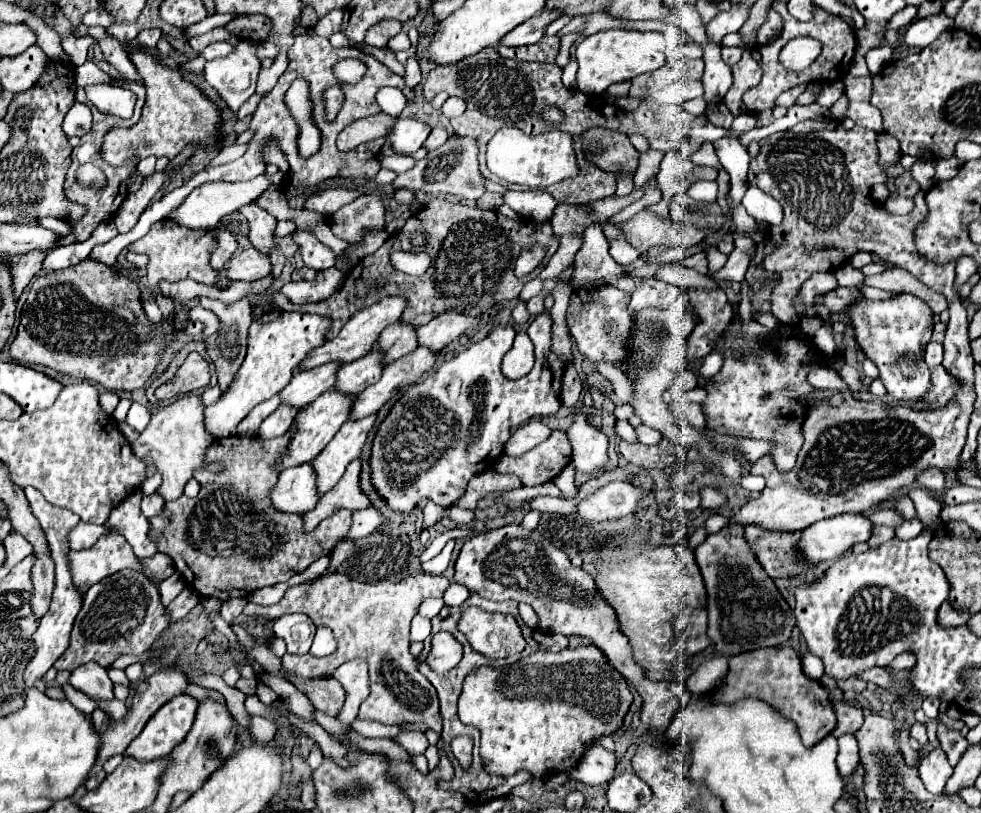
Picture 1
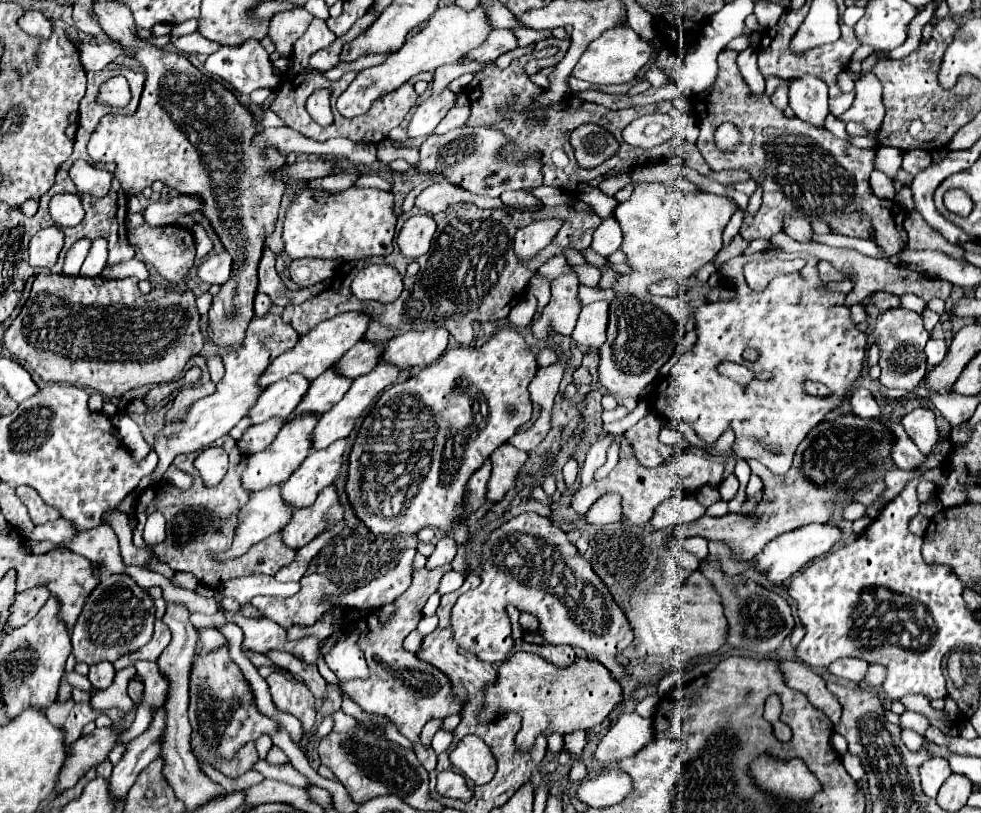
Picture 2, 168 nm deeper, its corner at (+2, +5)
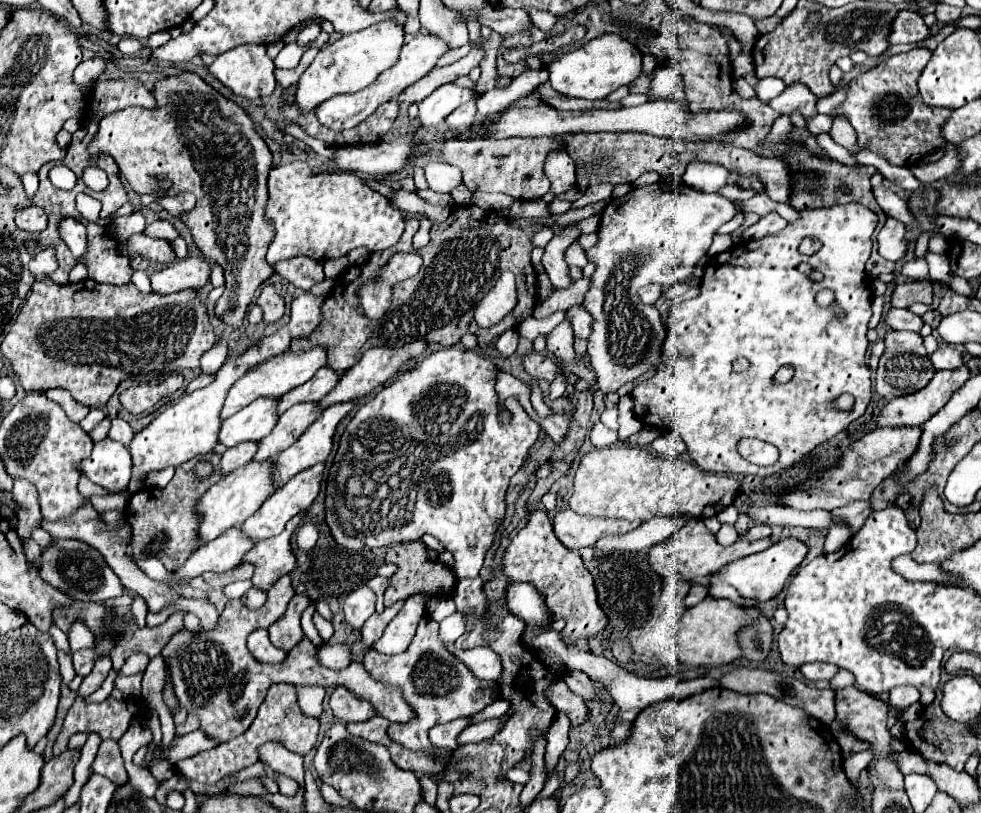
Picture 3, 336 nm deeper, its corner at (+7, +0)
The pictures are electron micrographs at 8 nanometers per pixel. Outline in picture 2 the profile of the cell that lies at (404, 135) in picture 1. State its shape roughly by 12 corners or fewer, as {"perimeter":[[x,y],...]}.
{"perimeter":[[444,88],[418,104],[408,136],[434,134],[440,120],[464,92]]}

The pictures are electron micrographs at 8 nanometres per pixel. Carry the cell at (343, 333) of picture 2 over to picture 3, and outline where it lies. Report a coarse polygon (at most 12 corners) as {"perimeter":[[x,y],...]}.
{"perimeter":[[327,349],[285,351],[229,389],[223,419],[283,397],[327,365]]}

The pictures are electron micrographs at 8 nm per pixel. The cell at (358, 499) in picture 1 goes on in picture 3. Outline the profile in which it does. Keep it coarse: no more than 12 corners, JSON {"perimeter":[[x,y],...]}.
{"perimeter":[[307,511],[297,513],[279,535],[259,541],[243,561],[253,561],[251,581],[267,591],[297,567],[291,549]]}

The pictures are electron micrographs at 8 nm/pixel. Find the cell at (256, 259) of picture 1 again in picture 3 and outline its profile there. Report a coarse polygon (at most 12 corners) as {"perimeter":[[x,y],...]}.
{"perimeter":[[201,257],[175,261],[153,273],[153,291],[201,289],[211,265]]}

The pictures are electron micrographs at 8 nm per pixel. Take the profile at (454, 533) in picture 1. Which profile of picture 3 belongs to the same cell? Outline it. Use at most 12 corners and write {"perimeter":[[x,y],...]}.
{"perimeter":[[315,603],[303,611],[301,627],[315,646],[322,642],[313,623]]}

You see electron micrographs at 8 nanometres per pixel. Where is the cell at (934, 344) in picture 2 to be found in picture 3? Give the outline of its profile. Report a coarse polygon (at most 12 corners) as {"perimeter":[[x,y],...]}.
{"perimeter":[[939,347],[929,359],[935,369],[963,365],[961,351]]}

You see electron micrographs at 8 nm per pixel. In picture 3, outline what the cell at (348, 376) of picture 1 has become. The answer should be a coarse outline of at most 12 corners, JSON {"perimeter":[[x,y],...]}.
{"perimeter":[[303,401],[279,417],[259,441],[255,459],[291,447],[321,417],[319,401]]}

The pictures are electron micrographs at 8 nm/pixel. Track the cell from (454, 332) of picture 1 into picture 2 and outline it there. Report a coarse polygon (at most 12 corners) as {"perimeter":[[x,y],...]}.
{"perimeter":[[444,328],[406,332],[384,346],[382,362],[400,370],[444,354]]}

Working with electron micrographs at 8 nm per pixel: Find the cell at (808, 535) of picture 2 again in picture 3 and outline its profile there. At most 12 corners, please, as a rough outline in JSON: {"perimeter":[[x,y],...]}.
{"perimeter":[[793,537],[725,565],[711,597],[773,599],[809,547]]}

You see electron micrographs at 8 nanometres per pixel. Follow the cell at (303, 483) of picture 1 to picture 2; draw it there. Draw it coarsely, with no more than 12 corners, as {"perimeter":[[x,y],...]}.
{"perimeter":[[280,486],[260,490],[238,512],[230,562],[280,532],[292,508]]}

